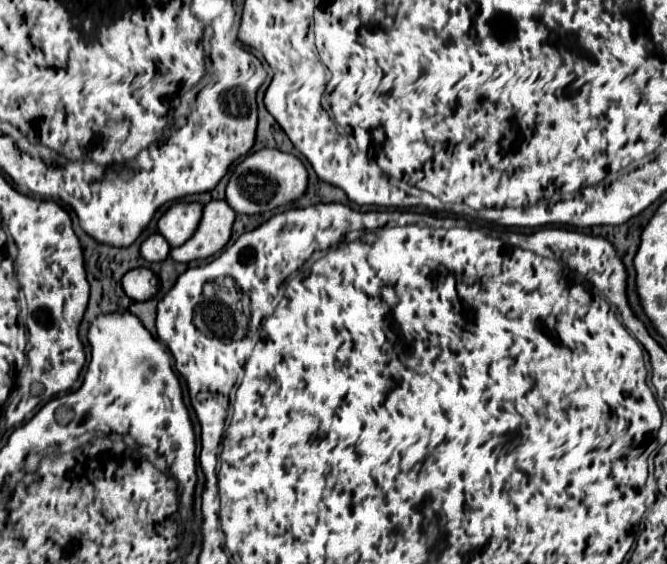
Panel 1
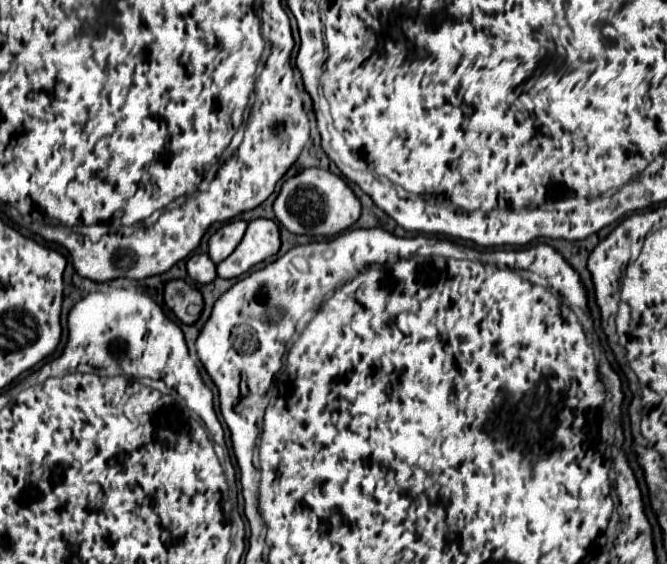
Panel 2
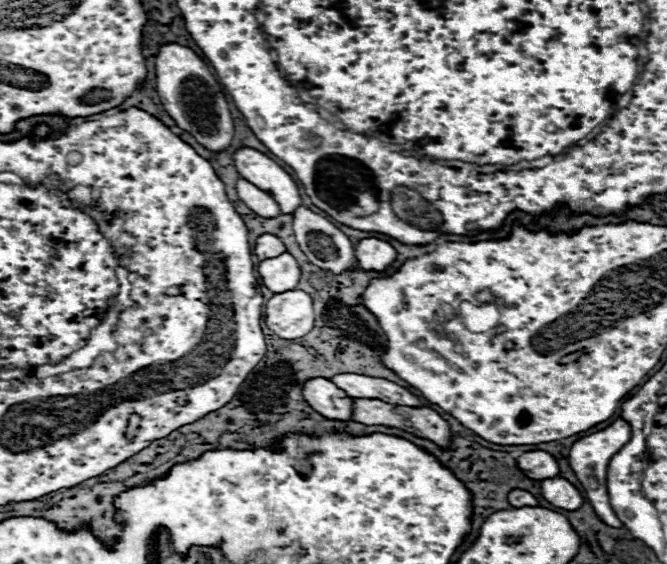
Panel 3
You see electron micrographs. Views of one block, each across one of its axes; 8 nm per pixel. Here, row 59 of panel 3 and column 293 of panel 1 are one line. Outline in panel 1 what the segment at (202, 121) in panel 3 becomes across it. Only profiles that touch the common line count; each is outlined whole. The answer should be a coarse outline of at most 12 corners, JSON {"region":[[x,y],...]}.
{"region":[[262,148],[234,166],[226,202],[262,214],[300,198],[306,168]]}

